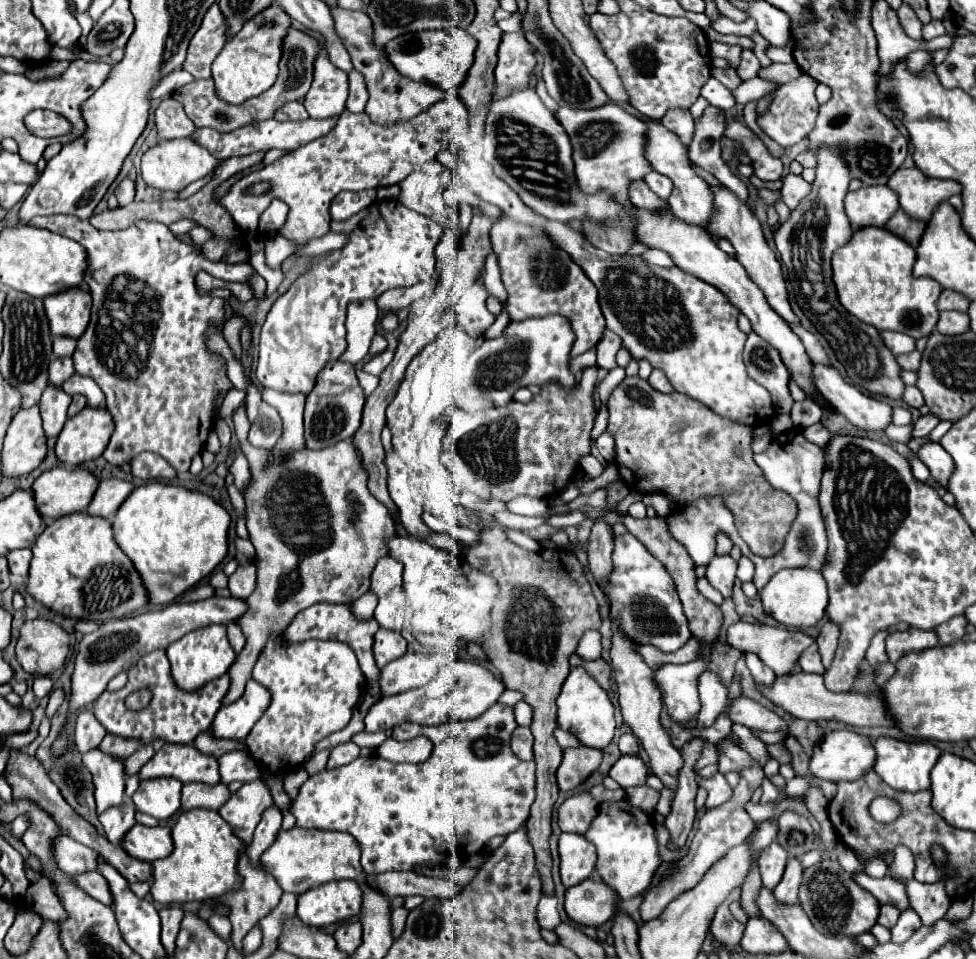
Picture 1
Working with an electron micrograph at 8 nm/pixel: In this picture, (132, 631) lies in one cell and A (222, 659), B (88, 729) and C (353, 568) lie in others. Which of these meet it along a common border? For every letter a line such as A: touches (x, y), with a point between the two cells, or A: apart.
A: touches (193, 630)
B: touches (80, 710)
C: touches (244, 611)

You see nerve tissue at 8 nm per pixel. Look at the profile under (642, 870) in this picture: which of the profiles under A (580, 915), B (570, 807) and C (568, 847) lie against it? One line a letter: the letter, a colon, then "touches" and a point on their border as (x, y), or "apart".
A: touches (608, 886)
B: touches (593, 818)
C: touches (595, 849)

